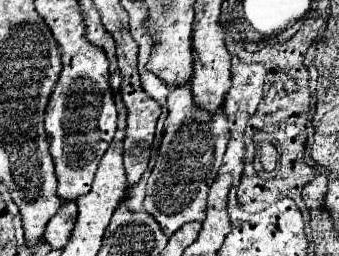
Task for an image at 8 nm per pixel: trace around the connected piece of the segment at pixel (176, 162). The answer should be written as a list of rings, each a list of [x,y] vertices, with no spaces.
[[[189,83],[169,93],[167,107],[169,115],[165,121],[165,133],[157,163],[147,183],[143,211],[151,213],[167,235],[173,235],[181,225],[205,219],[207,193],[223,161],[223,153],[229,141],[229,125],[223,107],[219,107],[215,113],[209,113],[207,109],[199,109],[195,105]]]

